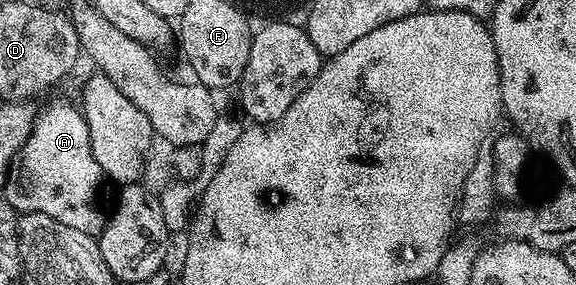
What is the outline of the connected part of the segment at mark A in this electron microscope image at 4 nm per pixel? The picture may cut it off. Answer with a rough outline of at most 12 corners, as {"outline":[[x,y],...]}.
{"outline":[[54,103],[22,144],[22,203],[102,234],[81,110]]}

